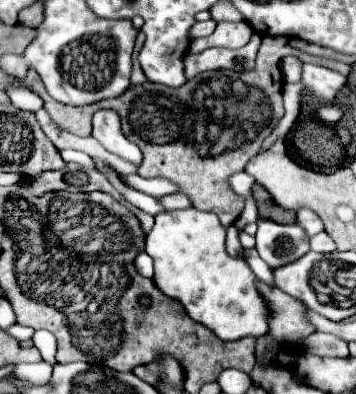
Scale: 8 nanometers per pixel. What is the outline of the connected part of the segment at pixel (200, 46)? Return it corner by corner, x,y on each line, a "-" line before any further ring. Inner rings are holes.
245,21
241,23
219,23
217,29
209,35
209,37
203,37
203,39
195,39
189,49
193,49
195,53
203,51
203,49
209,49
209,47
229,47
229,49
237,49
237,47
243,47
249,37
253,35
253,29
247,27

